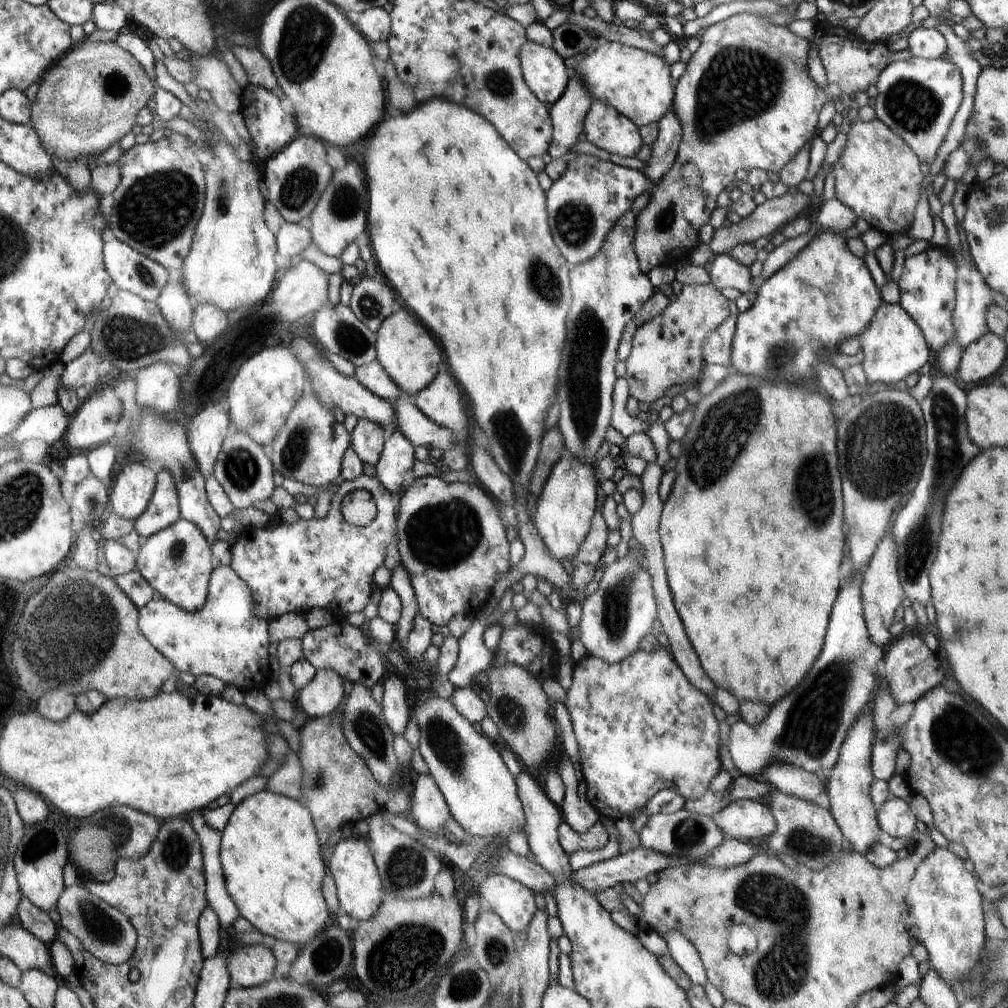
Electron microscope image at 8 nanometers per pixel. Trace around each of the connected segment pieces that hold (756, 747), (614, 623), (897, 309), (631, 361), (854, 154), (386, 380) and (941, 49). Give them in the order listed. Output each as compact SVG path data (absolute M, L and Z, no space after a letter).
M852 573L844 578L838 591L838 596L832 605L830 620L825 634L822 652L808 676L789 692L780 701L776 701L769 710L767 718L759 725L751 726L742 719L738 719L730 727L728 750L734 764L743 775L758 776L772 763L786 763L815 773L817 770L828 772L838 762L839 750L846 738L848 729L853 722L863 713L869 699L875 690L875 677L881 671L886 648L877 645L868 634L868 629L863 617L863 604L861 597L861 584L863 576Z
M638 545L630 549L625 556L618 557L612 564L602 565L603 576L599 588L584 599L582 616L579 622L580 641L585 646L588 655L601 658L605 663L619 663L627 659L639 648L640 641L653 628L657 618L657 602L653 591L652 575L645 564L645 548Z
M883 302L869 325L858 336L858 340L865 356L861 363L862 370L870 384L886 382L891 386L897 386L906 377L918 373L918 370L930 360L930 348L925 336L899 302Z
M689 284L684 285L674 302L652 320L641 324L634 333L630 356L625 360L626 382L629 386L629 394L637 401L649 406L655 400L664 397L666 390L672 386L684 386L688 382L700 380L706 362L703 359L702 347L707 336L715 331L728 317L729 300L726 299L716 287L712 285Z
M880 119L850 124L846 149L833 164L835 198L866 220L871 228L888 236L907 234L915 219L915 208L923 194L922 172L916 153Z
M376 359L364 366L355 367L355 377L372 394L383 398L385 401L392 403L403 393Z
M920 25L911 27L907 32L908 39L907 49L914 57L923 59L939 59L947 52L946 37L934 27L928 29Z

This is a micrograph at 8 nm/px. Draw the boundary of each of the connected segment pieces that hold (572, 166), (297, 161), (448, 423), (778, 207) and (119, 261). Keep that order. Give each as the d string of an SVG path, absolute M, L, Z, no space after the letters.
M581 153L567 162L564 174L545 195L551 235L568 264L579 265L594 258L616 221L629 211L637 196L654 184L646 180L642 171L604 161L590 153Z
M309 133L302 134L287 144L280 152L268 158L262 178L269 190L269 197L276 210L289 223L299 223L315 209L328 183L333 169L326 161L324 142Z
M448 371L438 372L434 380L415 396L415 405L429 421L460 435L466 432L467 416L462 394L456 385Z
M791 190L782 197L766 199L764 203L754 209L750 216L747 216L745 219L734 219L731 226L715 230L709 249L713 255L721 255L728 253L731 248L734 248L734 245L742 243L754 244L759 238L770 238L771 234L774 234L776 231L780 232L781 228L788 221L796 218L800 212L804 212L814 201L816 201L815 197L811 198L801 192L796 192L796 190Z
M106 227L101 232L101 237L103 242L102 258L105 269L112 277L113 289L122 289L131 292L144 300L154 303L169 281L168 269L150 257L136 252L127 244L120 242L120 240L114 236L110 227Z

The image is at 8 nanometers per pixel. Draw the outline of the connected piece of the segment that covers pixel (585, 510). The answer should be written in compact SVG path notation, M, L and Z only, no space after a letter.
M569 454L562 457L553 467L536 503L533 523L550 556L559 563L563 558L573 558L578 554L590 522L596 510L597 466L577 461Z

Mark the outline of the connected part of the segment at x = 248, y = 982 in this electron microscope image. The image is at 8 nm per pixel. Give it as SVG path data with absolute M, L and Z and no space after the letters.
M238 945L231 948L227 969L234 986L249 989L269 983L276 962L273 952L264 945Z

